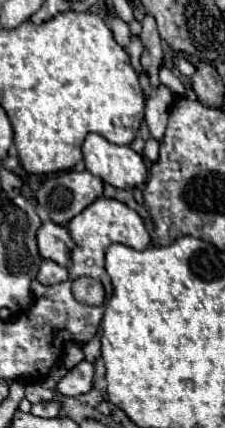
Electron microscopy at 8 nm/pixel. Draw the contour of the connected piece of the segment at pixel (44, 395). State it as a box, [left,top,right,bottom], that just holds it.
[26,382,54,404]

